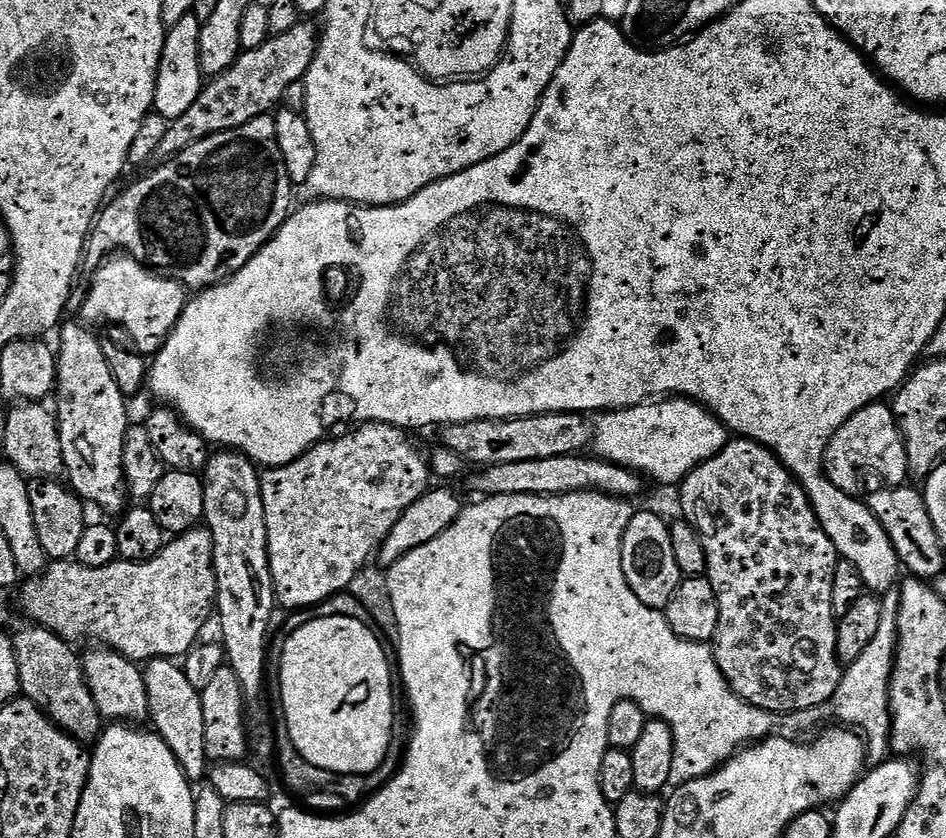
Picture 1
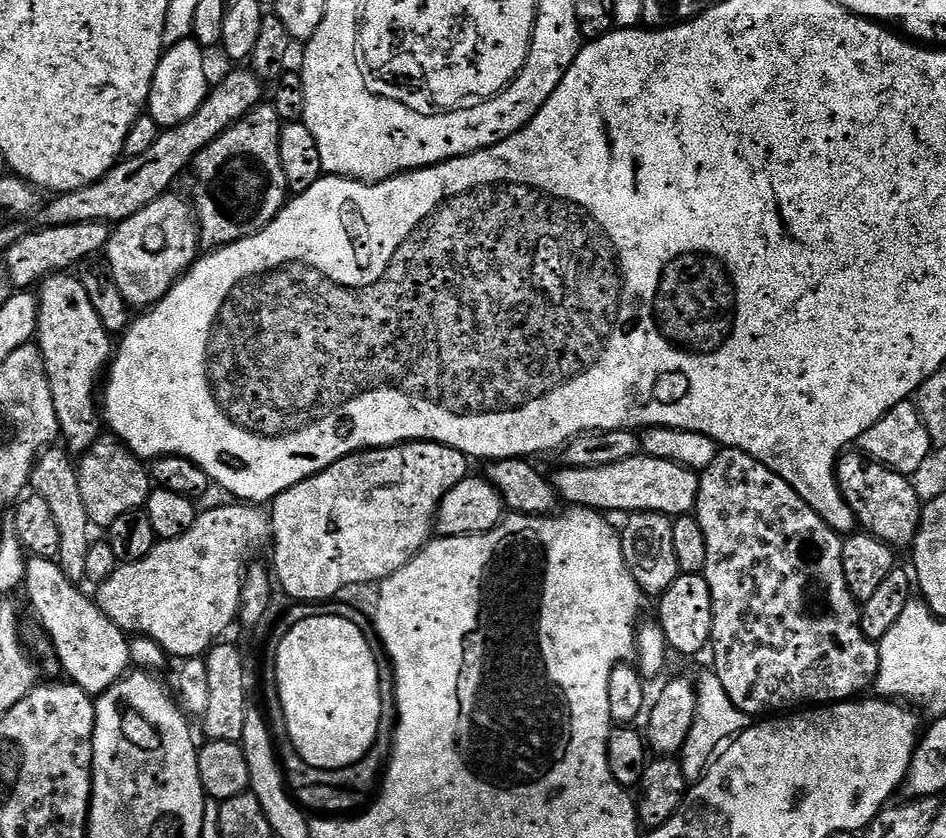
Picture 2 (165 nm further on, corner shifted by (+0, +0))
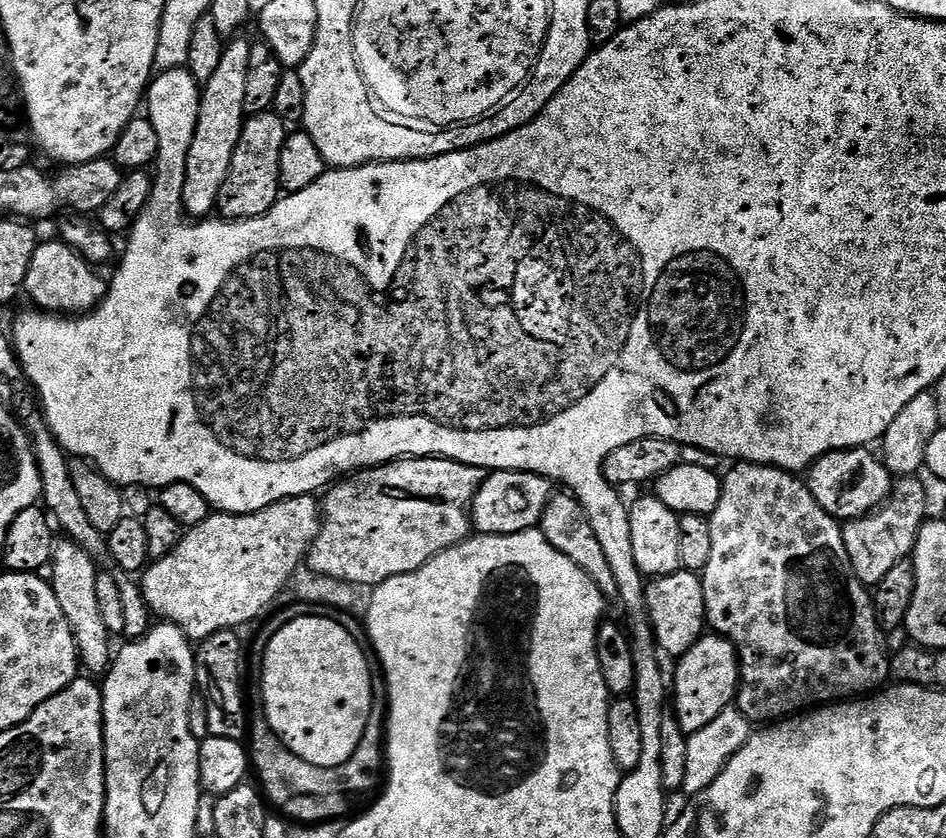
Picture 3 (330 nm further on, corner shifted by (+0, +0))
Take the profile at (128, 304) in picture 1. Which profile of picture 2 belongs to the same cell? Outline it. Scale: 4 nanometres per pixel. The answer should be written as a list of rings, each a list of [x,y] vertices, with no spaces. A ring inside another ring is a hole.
[[[169,190],[109,231],[108,273],[114,278],[118,290],[122,290],[122,298],[129,309],[148,310],[196,263],[201,248],[193,201],[179,196],[176,190]]]

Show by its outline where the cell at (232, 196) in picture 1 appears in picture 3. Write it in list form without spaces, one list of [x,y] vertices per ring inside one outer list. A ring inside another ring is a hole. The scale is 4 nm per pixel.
[[[271,110],[245,119],[238,146],[234,150],[230,174],[226,182],[222,182],[222,190],[216,199],[216,207],[223,219],[229,222],[253,220],[255,216],[267,214],[276,205],[277,200],[281,199],[278,158],[282,158],[282,146],[289,131],[289,125],[284,123],[284,119]]]

